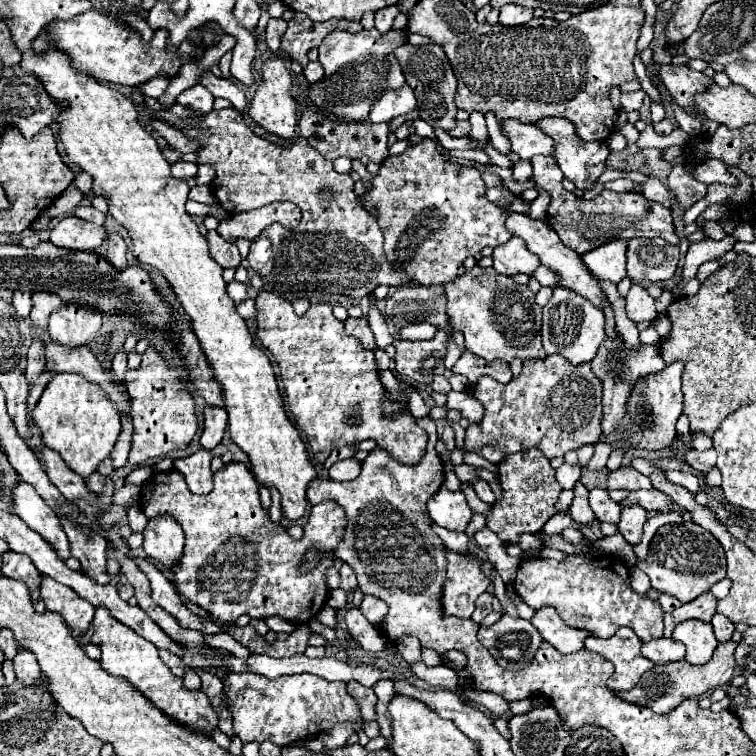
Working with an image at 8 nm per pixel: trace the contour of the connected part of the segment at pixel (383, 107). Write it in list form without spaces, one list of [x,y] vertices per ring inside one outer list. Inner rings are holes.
[[[408,84],[396,88],[396,90],[388,90],[382,92],[382,96],[376,100],[376,104],[372,106],[370,112],[370,122],[380,124],[380,122],[388,122],[396,116],[408,114],[416,108],[416,98],[414,92]]]

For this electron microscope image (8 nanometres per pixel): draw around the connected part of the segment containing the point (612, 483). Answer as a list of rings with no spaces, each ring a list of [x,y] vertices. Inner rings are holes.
[[[618,468],[618,470],[610,472],[610,476],[608,476],[608,490],[616,490],[616,488],[652,490],[652,484],[644,474],[636,472],[634,468]]]

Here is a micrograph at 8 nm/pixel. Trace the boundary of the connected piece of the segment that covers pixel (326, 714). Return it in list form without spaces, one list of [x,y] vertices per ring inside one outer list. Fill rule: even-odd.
[[[230,672],[224,680],[224,694],[234,718],[236,736],[244,744],[270,740],[282,748],[322,734],[340,722],[362,722],[358,704],[346,692],[344,682],[328,682],[312,674],[280,676],[276,680],[268,680],[266,676],[252,672]]]

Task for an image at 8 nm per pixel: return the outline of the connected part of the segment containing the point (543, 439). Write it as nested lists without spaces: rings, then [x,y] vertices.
[[[554,354],[544,360],[526,360],[520,376],[512,378],[508,384],[500,384],[490,376],[482,376],[474,398],[484,404],[484,420],[480,424],[470,424],[466,430],[466,450],[484,456],[488,462],[498,464],[508,454],[522,452],[528,448],[538,448],[546,458],[564,456],[568,450],[576,450],[584,444],[596,444],[600,440],[602,428],[602,384],[594,376],[590,364],[570,364],[562,356]]]

